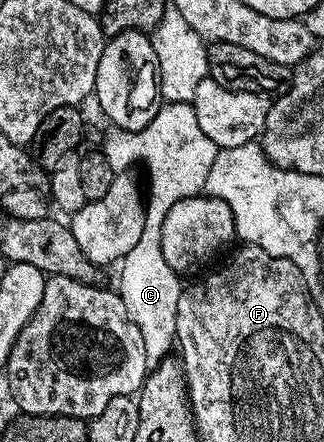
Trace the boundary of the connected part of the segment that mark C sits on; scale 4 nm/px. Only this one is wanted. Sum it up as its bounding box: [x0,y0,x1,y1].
[104,112,220,364]

